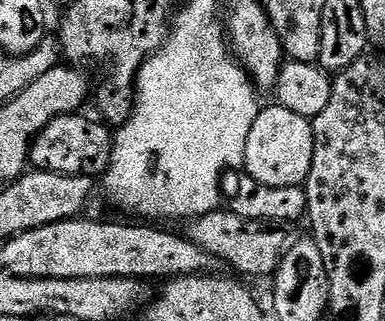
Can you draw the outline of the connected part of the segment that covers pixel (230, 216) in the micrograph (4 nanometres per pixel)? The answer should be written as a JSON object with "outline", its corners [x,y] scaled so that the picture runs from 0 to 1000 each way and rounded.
{"outline":[[[595,648],[527,667],[504,682],[499,704],[506,707],[491,729],[501,751],[532,785],[564,798],[571,819],[590,826],[592,816],[621,860],[639,860],[649,841],[673,841],[686,860],[712,857],[725,807],[751,763],[751,738],[745,741],[735,720],[743,713],[732,701],[712,692],[649,692],[616,673]]]}

